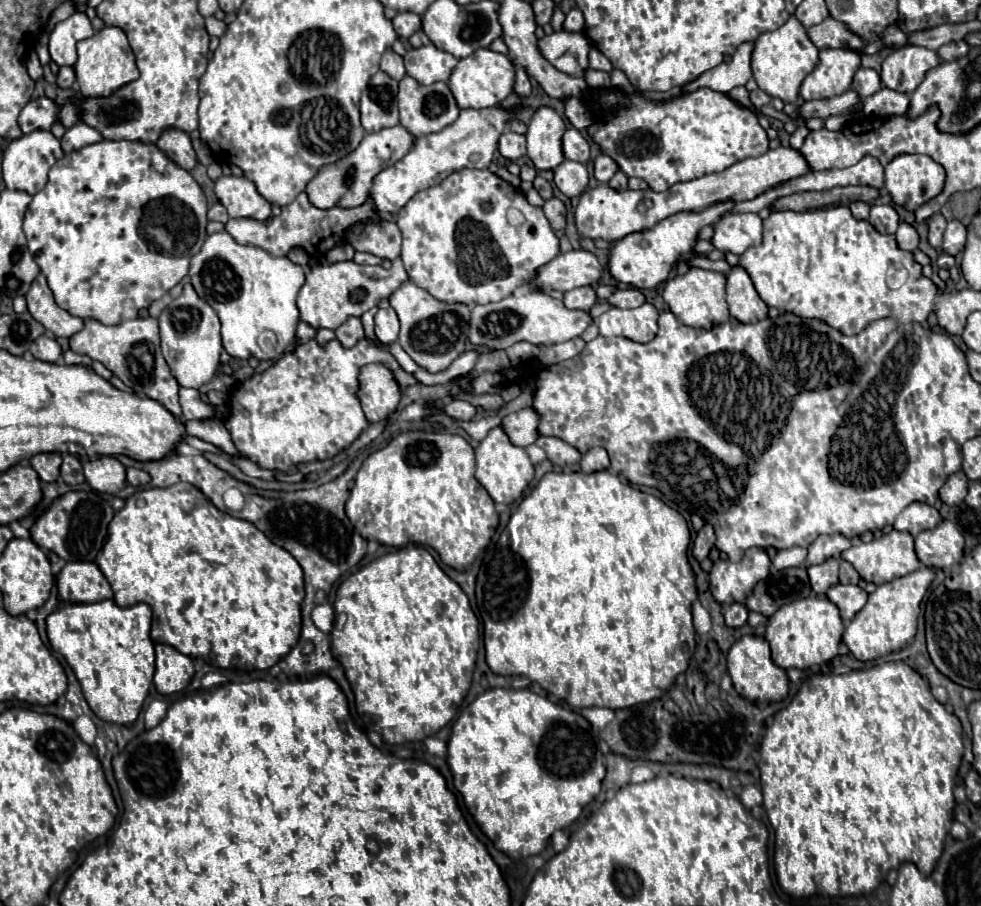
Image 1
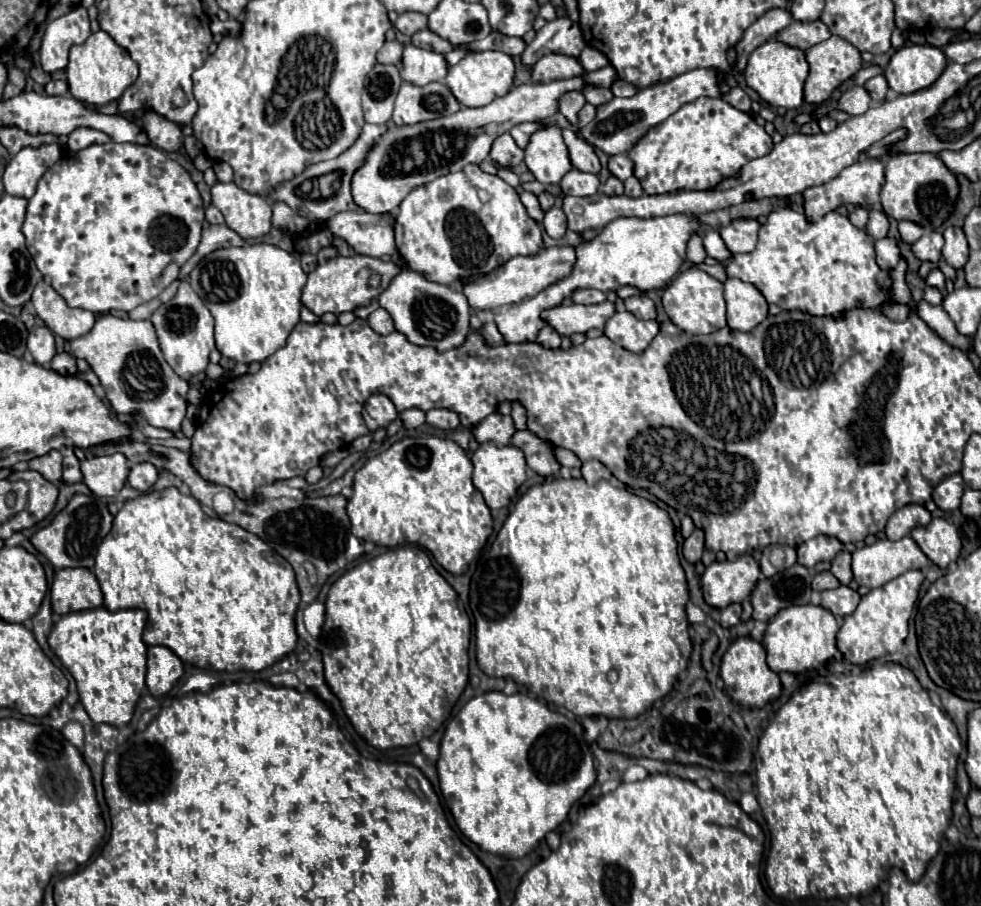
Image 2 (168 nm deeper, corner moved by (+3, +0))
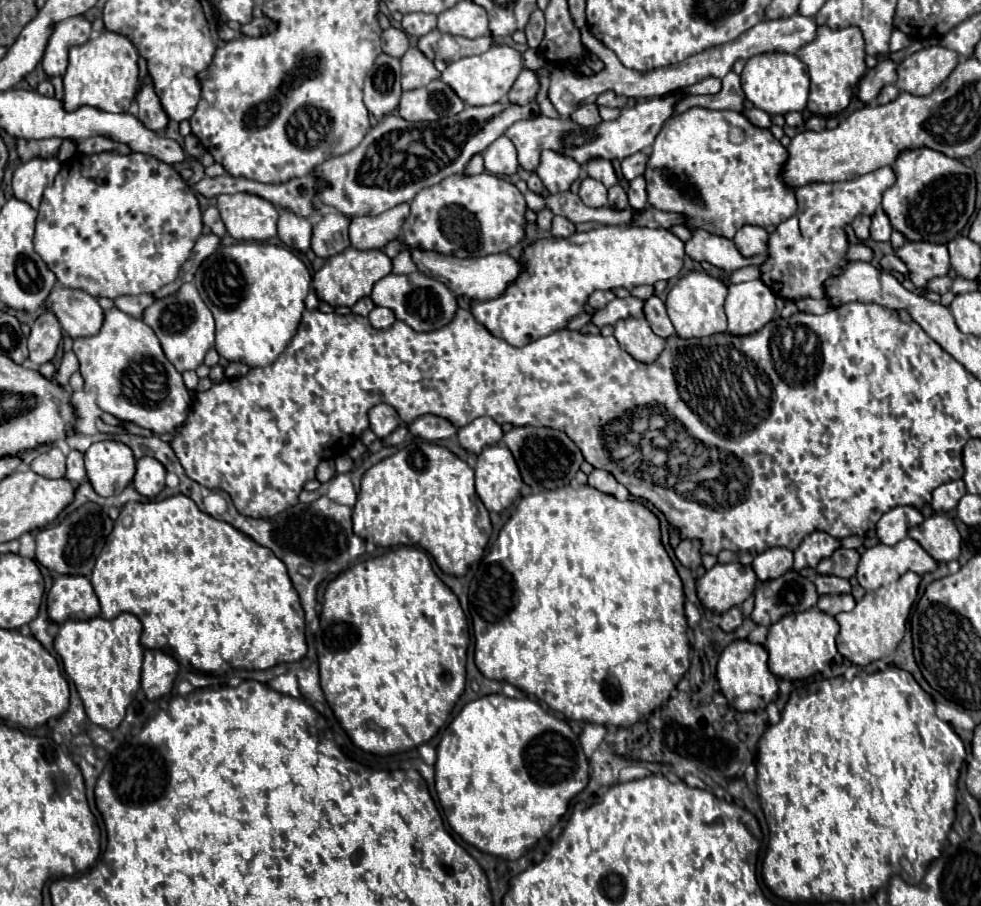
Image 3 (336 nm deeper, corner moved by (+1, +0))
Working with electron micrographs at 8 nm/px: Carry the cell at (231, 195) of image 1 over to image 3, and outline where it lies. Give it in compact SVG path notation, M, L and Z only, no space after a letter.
M251 193L219 195L217 209L227 233L237 241L267 241L277 235L277 207Z

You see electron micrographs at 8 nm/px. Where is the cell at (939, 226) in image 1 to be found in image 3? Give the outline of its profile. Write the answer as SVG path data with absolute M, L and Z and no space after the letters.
M905 243L895 251L895 255L907 265L909 279L915 287L925 287L931 279L947 275L951 269L949 253L945 245L935 243Z

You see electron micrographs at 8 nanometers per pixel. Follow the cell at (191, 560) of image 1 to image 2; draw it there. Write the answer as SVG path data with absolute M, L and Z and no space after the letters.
M169 487L169 489L163 489L163 491L149 491L149 493L145 493L137 499L125 501L121 511L113 519L111 533L103 539L103 543L97 551L93 573L99 579L99 585L101 585L101 591L103 591L103 597L105 597L103 605L109 611L145 609L149 617L147 617L143 641L147 645L169 647L185 663L195 663L197 667L203 667L203 669L209 669L209 671L261 671L261 669L273 665L275 661L279 661L281 657L285 657L287 653L291 653L295 649L295 643L297 643L295 611L297 611L297 605L299 605L299 589L297 589L293 567L281 555L277 555L265 541L261 541L257 535L245 531L239 525L227 523L219 517L209 517L201 509L197 499L193 499L191 495L183 495L177 487Z

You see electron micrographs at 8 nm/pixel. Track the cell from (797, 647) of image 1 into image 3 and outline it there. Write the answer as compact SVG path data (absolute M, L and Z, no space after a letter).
M809 609L799 615L787 615L779 623L769 627L769 635L765 641L765 649L769 653L769 669L775 677L779 679L807 679L815 673L821 673L829 661L837 655L835 647L835 637L839 633L839 623L819 611L819 609Z

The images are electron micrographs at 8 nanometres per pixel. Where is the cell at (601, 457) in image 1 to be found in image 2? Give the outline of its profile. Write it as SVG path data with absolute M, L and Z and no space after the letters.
M597 459L585 461L583 467L581 467L581 473L583 473L583 479L587 483L597 483L599 479L611 479L609 469L601 461L597 461Z

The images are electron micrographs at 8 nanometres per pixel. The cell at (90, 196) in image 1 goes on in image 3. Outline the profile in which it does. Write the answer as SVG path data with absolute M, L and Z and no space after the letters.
M77 153L63 163L53 187L47 187L43 193L33 245L61 285L87 291L93 297L115 299L119 295L155 293L175 281L201 229L203 221L197 197L171 165L143 153Z

